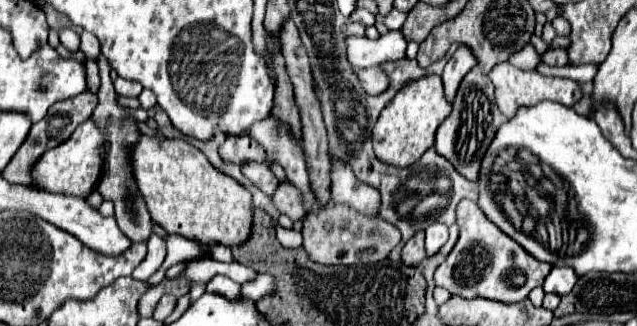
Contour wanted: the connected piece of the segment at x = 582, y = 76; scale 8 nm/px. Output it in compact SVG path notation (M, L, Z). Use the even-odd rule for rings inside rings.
M541 62L541 64L537 66L537 70L539 70L541 74L565 76L565 78L571 78L571 80L583 84L583 82L591 82L591 80L593 80L593 76L595 76L595 72L597 72L597 66L587 64L587 66L563 66L563 68L551 68L551 66L547 66L547 64Z

